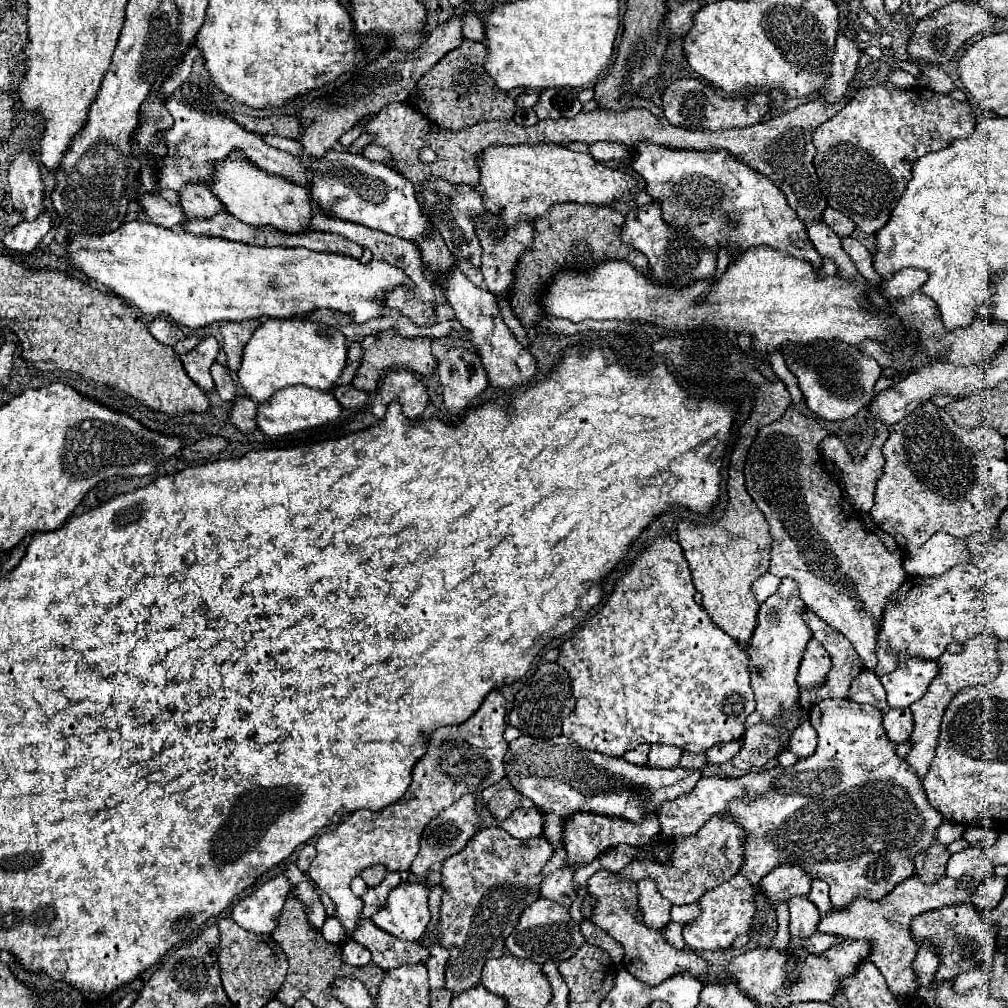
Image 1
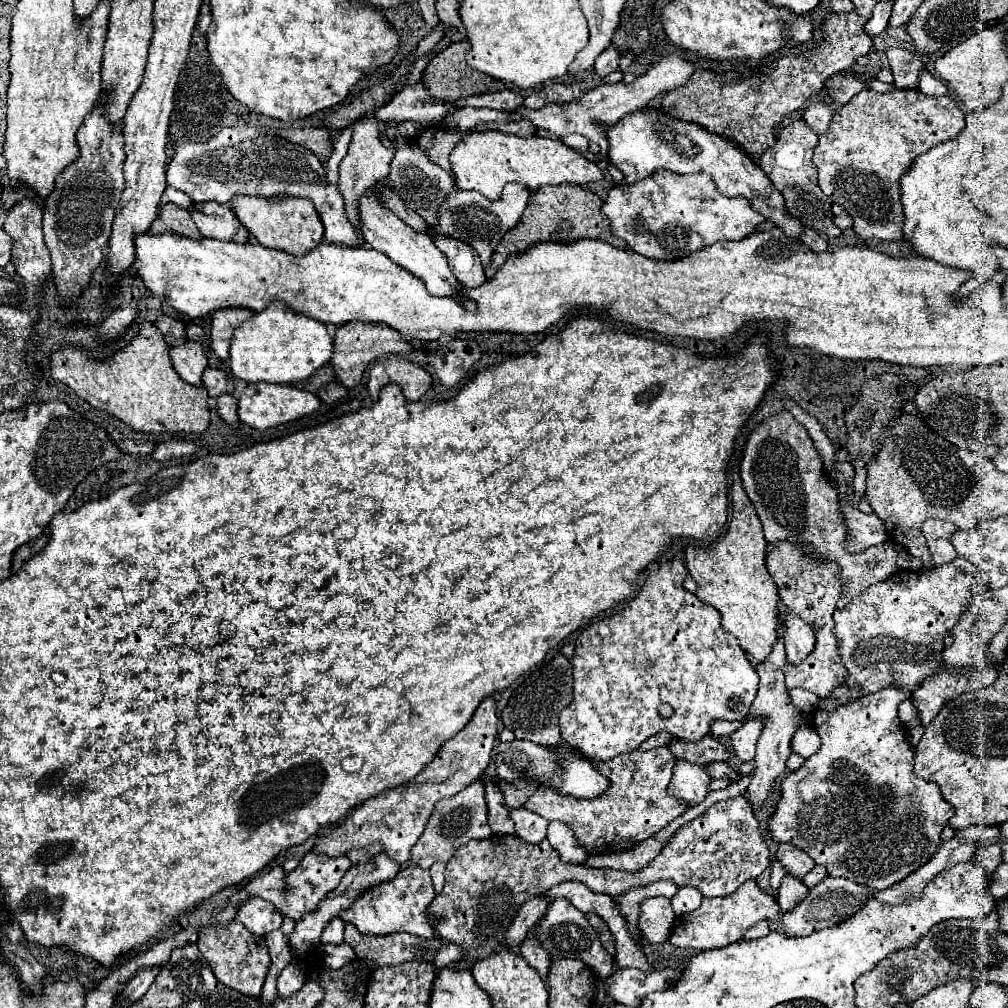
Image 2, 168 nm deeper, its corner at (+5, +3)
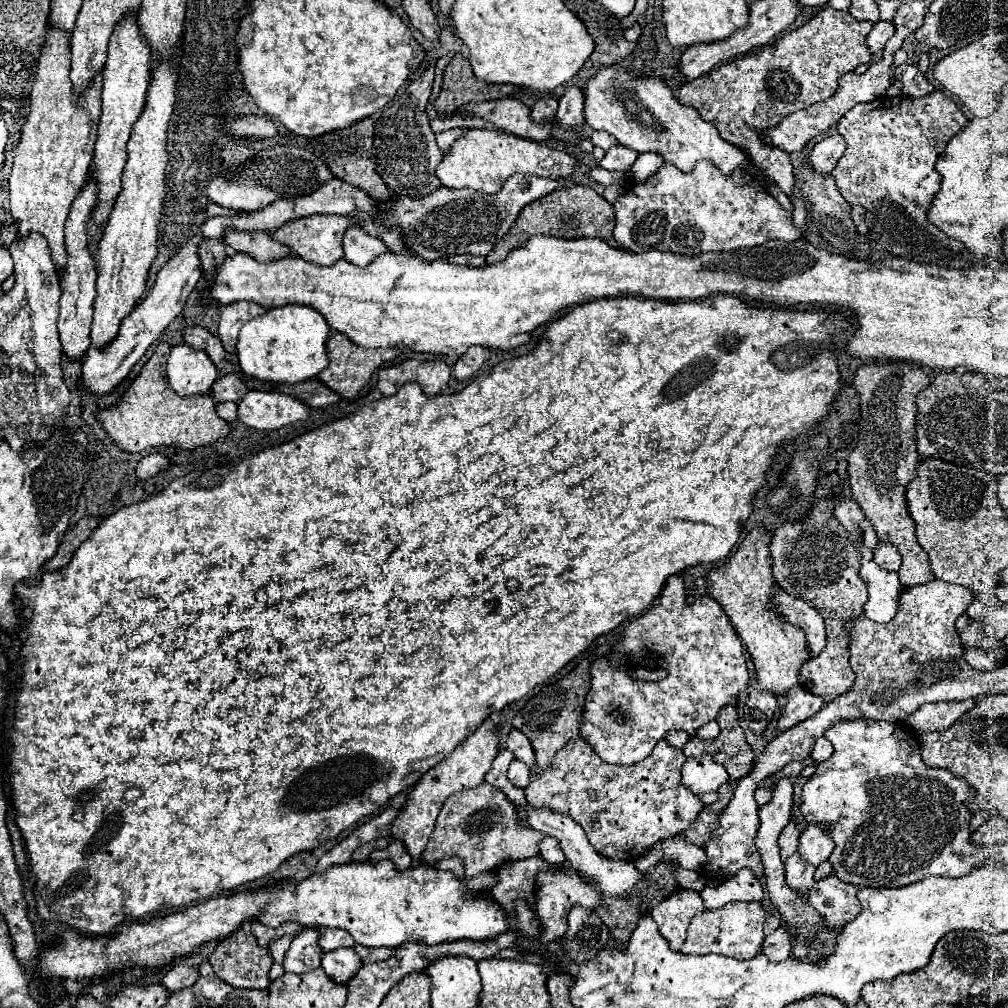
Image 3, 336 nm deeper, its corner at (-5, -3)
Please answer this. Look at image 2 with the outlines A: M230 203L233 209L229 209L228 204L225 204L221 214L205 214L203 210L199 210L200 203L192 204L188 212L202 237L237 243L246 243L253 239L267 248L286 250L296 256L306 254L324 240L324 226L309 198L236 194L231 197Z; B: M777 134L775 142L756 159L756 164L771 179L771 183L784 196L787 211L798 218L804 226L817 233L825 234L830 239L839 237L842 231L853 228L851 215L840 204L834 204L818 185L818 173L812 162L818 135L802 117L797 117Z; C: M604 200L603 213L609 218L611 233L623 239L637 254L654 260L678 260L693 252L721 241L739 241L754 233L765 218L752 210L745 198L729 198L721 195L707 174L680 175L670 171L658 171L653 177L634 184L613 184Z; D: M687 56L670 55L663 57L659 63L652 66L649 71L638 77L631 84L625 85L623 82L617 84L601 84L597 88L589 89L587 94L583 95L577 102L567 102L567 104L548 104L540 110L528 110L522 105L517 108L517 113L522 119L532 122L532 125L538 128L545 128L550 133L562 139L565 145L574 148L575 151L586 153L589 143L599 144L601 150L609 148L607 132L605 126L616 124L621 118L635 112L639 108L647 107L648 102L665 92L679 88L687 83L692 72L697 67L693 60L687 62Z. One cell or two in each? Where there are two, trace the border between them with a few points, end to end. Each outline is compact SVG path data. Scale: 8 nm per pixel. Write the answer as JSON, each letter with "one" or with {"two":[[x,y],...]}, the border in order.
{"A":{"two":[[232,210],[241,224],[251,238]]},"B":{"two":[[832,203],[830,206],[832,221],[841,231]]},"C":"one","D":{"two":[[562,139],[566,135],[577,133],[590,142]]}}

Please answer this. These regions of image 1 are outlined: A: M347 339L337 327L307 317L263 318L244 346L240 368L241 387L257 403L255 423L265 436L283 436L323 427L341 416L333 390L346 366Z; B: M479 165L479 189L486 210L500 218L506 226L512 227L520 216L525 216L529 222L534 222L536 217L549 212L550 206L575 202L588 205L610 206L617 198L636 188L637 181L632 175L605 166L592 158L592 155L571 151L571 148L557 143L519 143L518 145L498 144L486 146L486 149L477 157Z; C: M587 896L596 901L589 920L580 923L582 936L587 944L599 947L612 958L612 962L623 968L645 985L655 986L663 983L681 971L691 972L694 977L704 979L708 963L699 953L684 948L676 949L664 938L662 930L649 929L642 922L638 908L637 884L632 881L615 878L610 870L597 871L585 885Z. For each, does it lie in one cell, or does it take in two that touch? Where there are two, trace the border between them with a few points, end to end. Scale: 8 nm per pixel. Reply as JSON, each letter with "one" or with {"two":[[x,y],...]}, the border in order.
{"A":{"two":[[329,391],[305,385],[288,385],[280,388],[268,399],[257,403]]},"B":"one","C":{"two":[[588,920],[603,928],[621,945],[624,951],[621,965]]}}

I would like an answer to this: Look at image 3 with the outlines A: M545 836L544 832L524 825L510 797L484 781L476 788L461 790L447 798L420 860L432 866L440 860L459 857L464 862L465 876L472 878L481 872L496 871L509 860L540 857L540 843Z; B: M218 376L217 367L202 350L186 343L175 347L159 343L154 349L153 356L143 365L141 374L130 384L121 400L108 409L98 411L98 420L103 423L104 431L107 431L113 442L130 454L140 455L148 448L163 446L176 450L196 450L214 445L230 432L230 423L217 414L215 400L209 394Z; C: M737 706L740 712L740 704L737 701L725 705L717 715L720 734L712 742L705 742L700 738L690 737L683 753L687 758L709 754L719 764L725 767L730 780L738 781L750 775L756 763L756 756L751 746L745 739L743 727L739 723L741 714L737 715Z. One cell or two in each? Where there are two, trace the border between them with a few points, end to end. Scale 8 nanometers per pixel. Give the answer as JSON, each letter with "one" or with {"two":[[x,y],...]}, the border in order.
{"A":"one","B":{"two":[[170,347],[165,363],[165,374],[170,387],[178,395],[208,393]]},"C":"one"}

